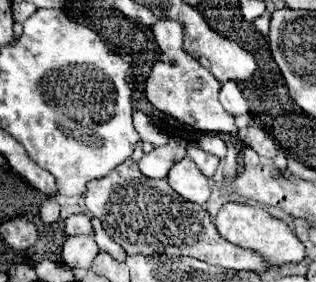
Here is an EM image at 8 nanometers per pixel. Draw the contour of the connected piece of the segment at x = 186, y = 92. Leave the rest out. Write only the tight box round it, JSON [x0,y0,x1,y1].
[145,18,239,136]

